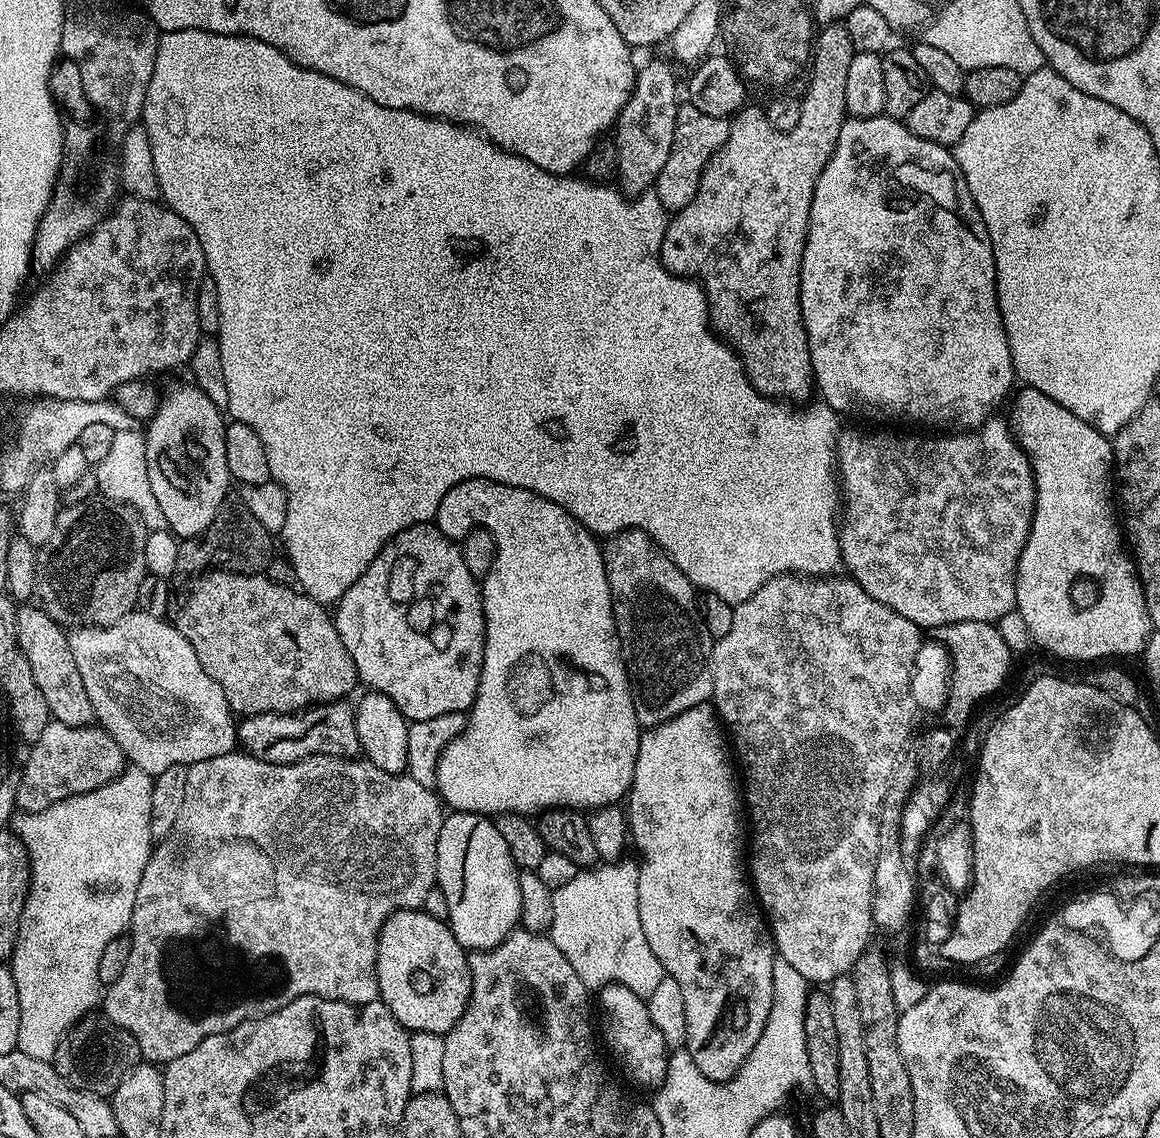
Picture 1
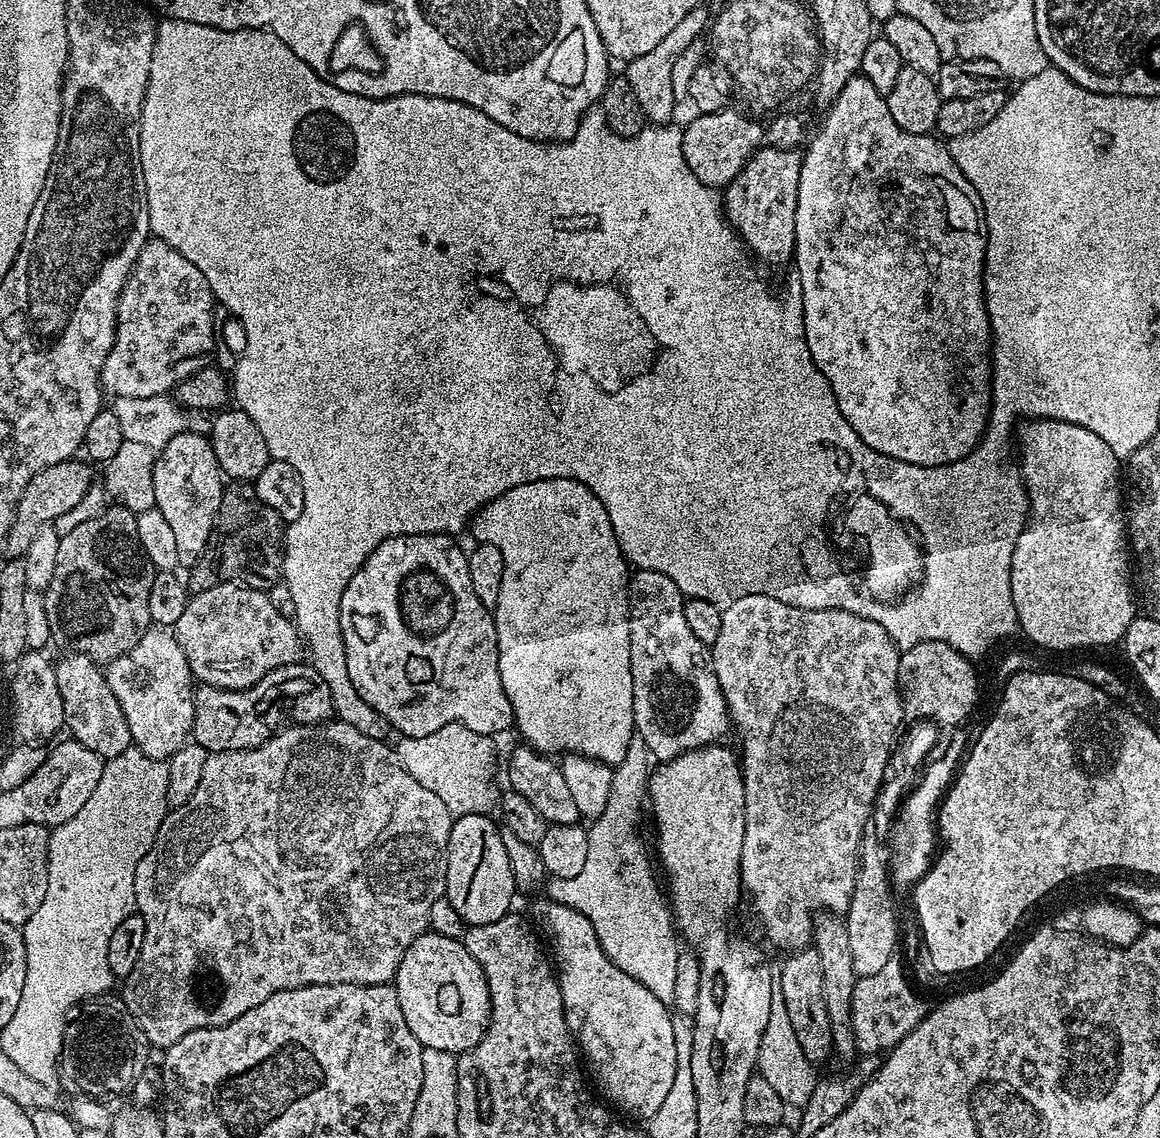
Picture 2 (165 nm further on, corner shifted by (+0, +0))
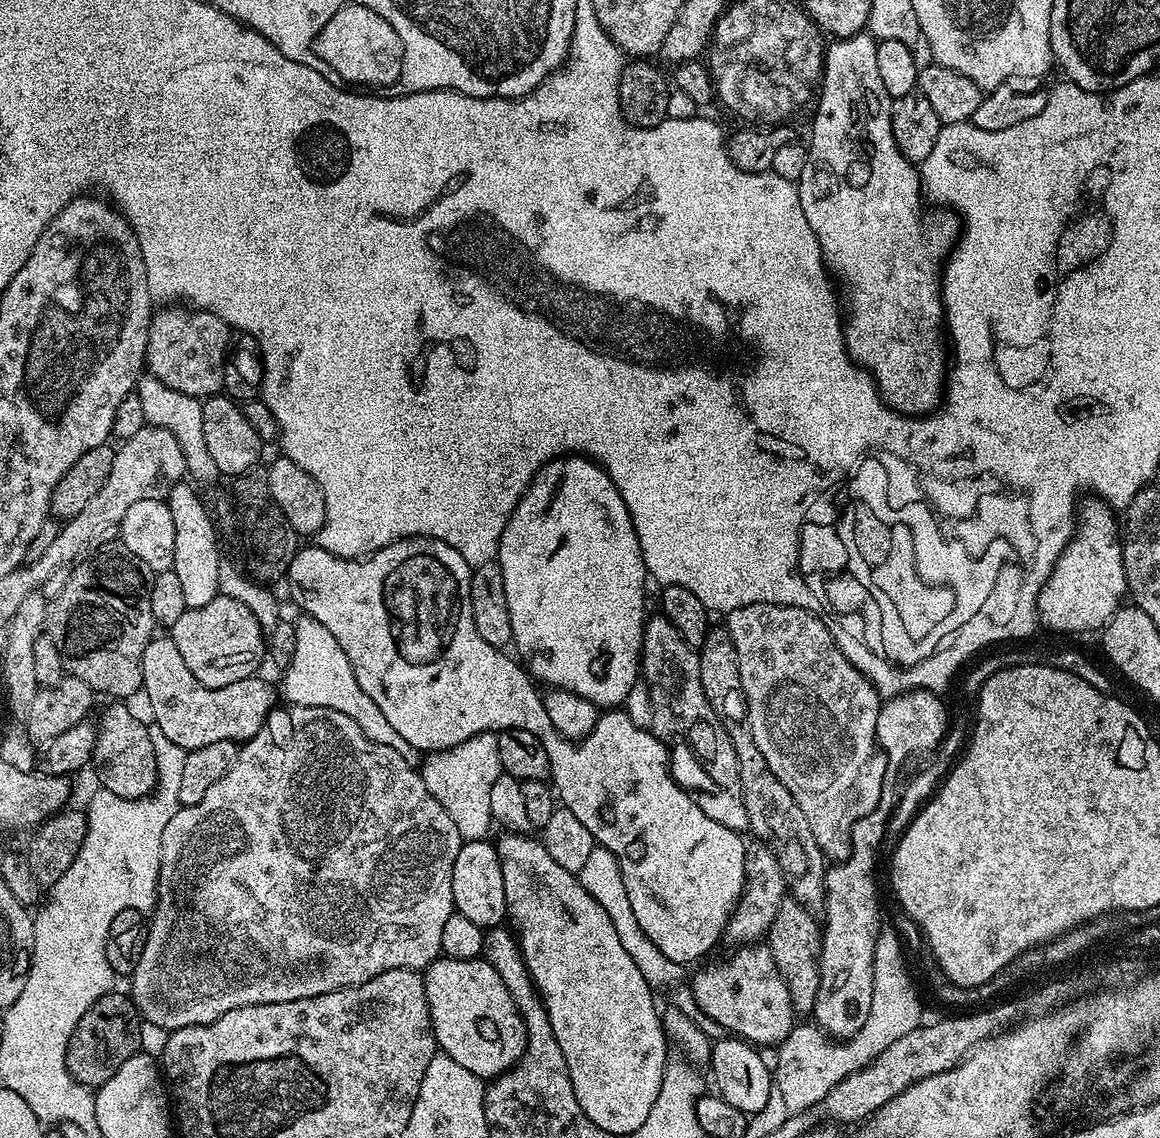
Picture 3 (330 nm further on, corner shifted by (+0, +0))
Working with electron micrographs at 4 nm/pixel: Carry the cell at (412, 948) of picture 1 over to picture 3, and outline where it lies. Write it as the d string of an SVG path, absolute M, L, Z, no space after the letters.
M441 955L422 972L426 986L428 1013L432 1019L432 1029L436 1035L439 1051L444 1052L454 1062L466 1066L470 1074L481 1078L495 1078L508 1072L522 1058L528 1045L528 1035L524 1025L524 1015L516 1009L516 1002L502 982L499 974L483 958L475 962L461 962Z

